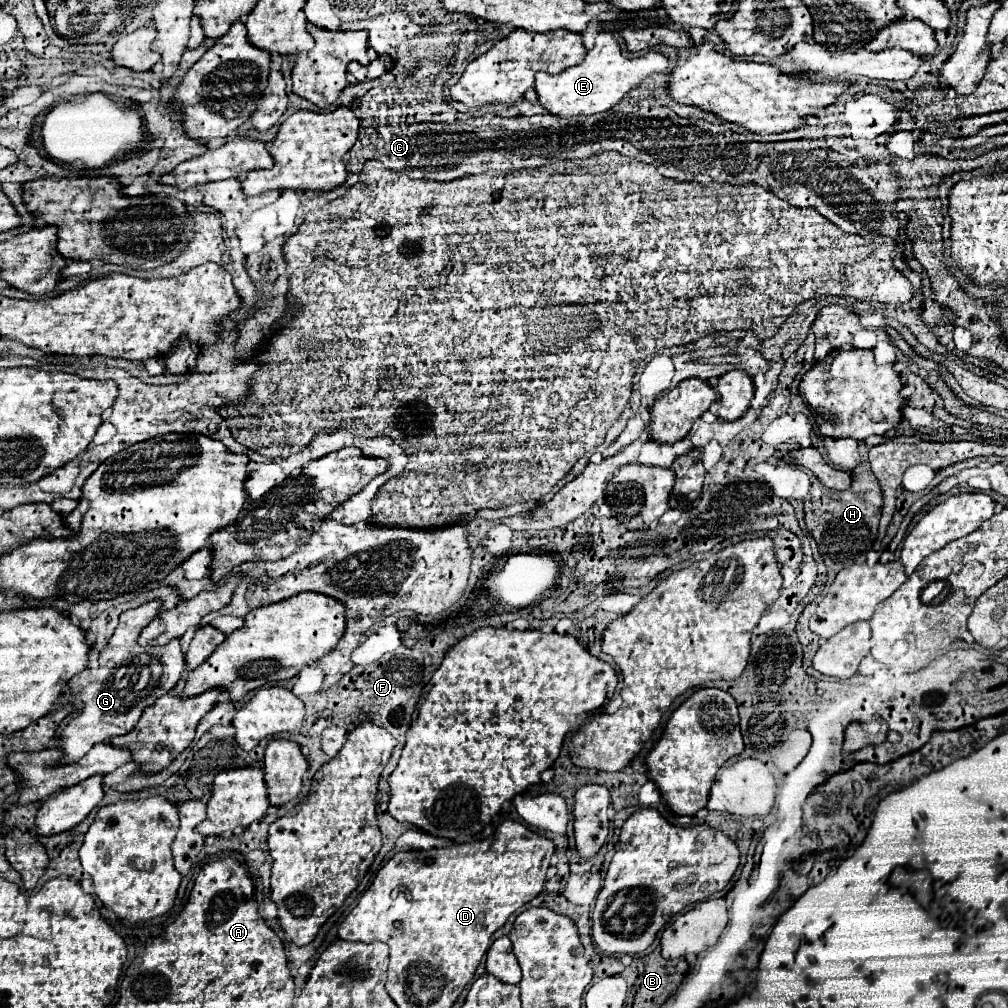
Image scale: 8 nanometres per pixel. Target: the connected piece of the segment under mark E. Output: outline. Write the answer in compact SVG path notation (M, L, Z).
M602 30L596 36L596 46L588 52L588 56L584 58L582 64L572 66L556 76L548 76L546 72L538 72L536 74L536 94L540 104L556 116L562 118L572 118L578 114L598 114L604 112L608 108L612 108L614 104L618 104L632 88L638 88L648 76L652 74L662 74L668 70L670 60L660 54L660 52L646 52L644 56L638 56L634 60L624 58L622 52L622 44L616 38L614 30Z

